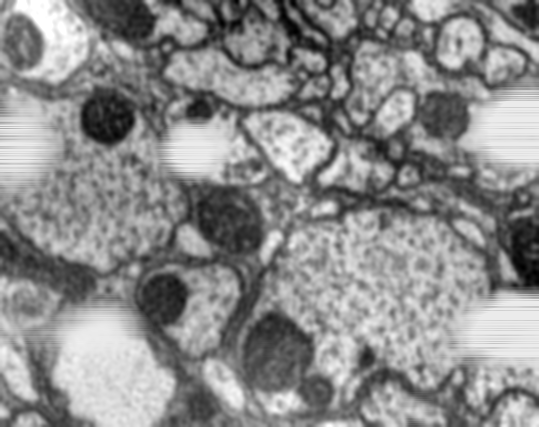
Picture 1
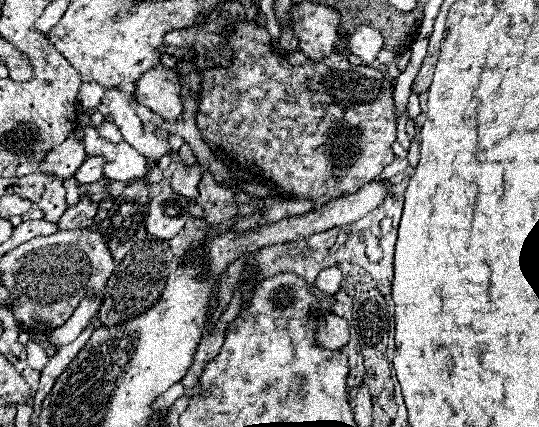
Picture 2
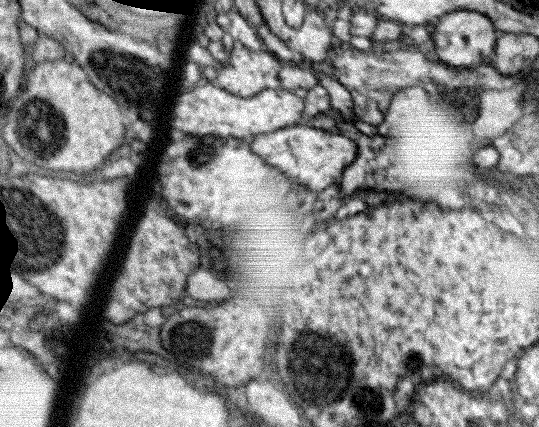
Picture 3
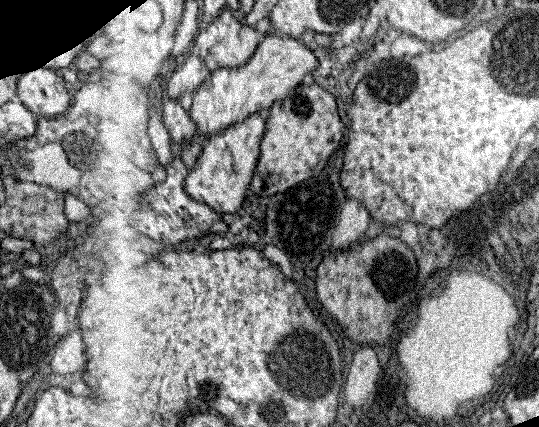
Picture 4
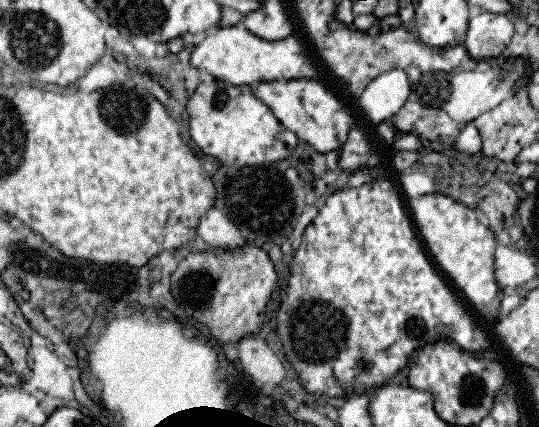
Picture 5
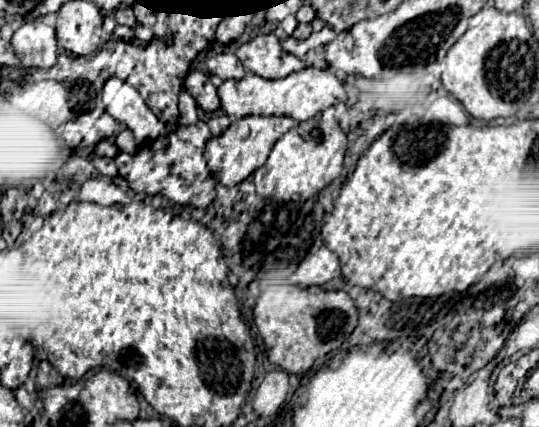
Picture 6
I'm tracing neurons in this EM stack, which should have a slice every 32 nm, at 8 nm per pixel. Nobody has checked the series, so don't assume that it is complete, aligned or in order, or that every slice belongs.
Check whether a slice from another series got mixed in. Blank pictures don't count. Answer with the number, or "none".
2

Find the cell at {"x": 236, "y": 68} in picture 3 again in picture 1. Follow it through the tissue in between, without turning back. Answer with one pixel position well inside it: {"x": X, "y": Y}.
{"x": 254, "y": 41}

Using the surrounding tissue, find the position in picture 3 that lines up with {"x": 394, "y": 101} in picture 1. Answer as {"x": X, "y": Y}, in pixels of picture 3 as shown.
{"x": 402, "y": 100}

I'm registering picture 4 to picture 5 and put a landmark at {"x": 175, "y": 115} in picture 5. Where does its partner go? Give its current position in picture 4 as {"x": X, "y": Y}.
{"x": 347, "y": 104}

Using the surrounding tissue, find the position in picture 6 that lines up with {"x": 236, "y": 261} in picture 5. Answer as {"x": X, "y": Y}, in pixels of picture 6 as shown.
{"x": 295, "y": 297}

